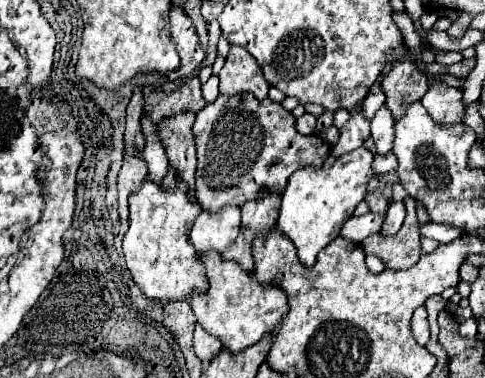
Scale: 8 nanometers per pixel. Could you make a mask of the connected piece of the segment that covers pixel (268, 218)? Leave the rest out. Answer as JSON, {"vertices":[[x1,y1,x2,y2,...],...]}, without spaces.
{"vertices":[[263,192,257,200,245,202,241,206,243,226,251,228,255,234,269,232,269,228,277,224,279,204,281,204,281,194,275,192]]}

